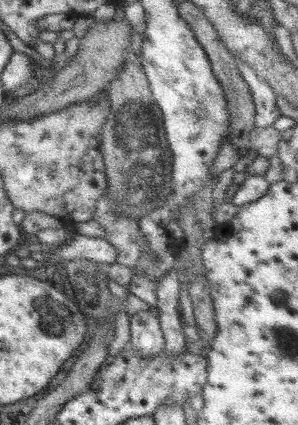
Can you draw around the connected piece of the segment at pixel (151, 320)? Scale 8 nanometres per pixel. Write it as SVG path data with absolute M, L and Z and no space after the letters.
M141 310L141 312L137 312L137 314L130 315L130 331L131 339L127 345L132 346L132 349L137 352L140 357L152 359L164 350L166 342L156 311Z

